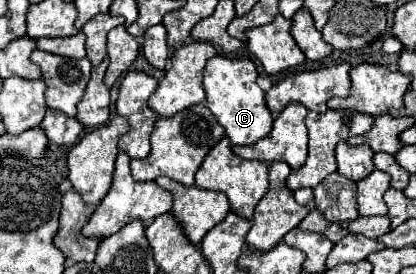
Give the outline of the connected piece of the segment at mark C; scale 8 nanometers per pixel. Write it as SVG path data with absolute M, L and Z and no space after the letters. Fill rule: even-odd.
M221 55L209 59L203 71L203 87L207 91L209 111L233 145L253 145L269 135L273 117L265 107L265 93L257 85L257 67L251 59L227 59Z

